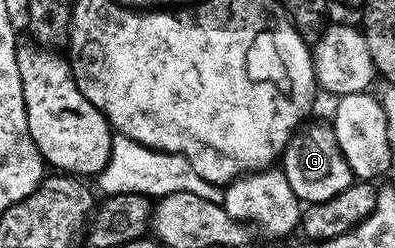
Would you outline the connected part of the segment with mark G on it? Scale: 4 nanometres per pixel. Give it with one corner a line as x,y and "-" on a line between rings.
304,123
295,129
294,136
287,144
281,157
281,171
293,186
293,194
300,202
316,204
333,198
333,194
341,194
353,182
349,162
345,160
341,146
338,145
332,125

